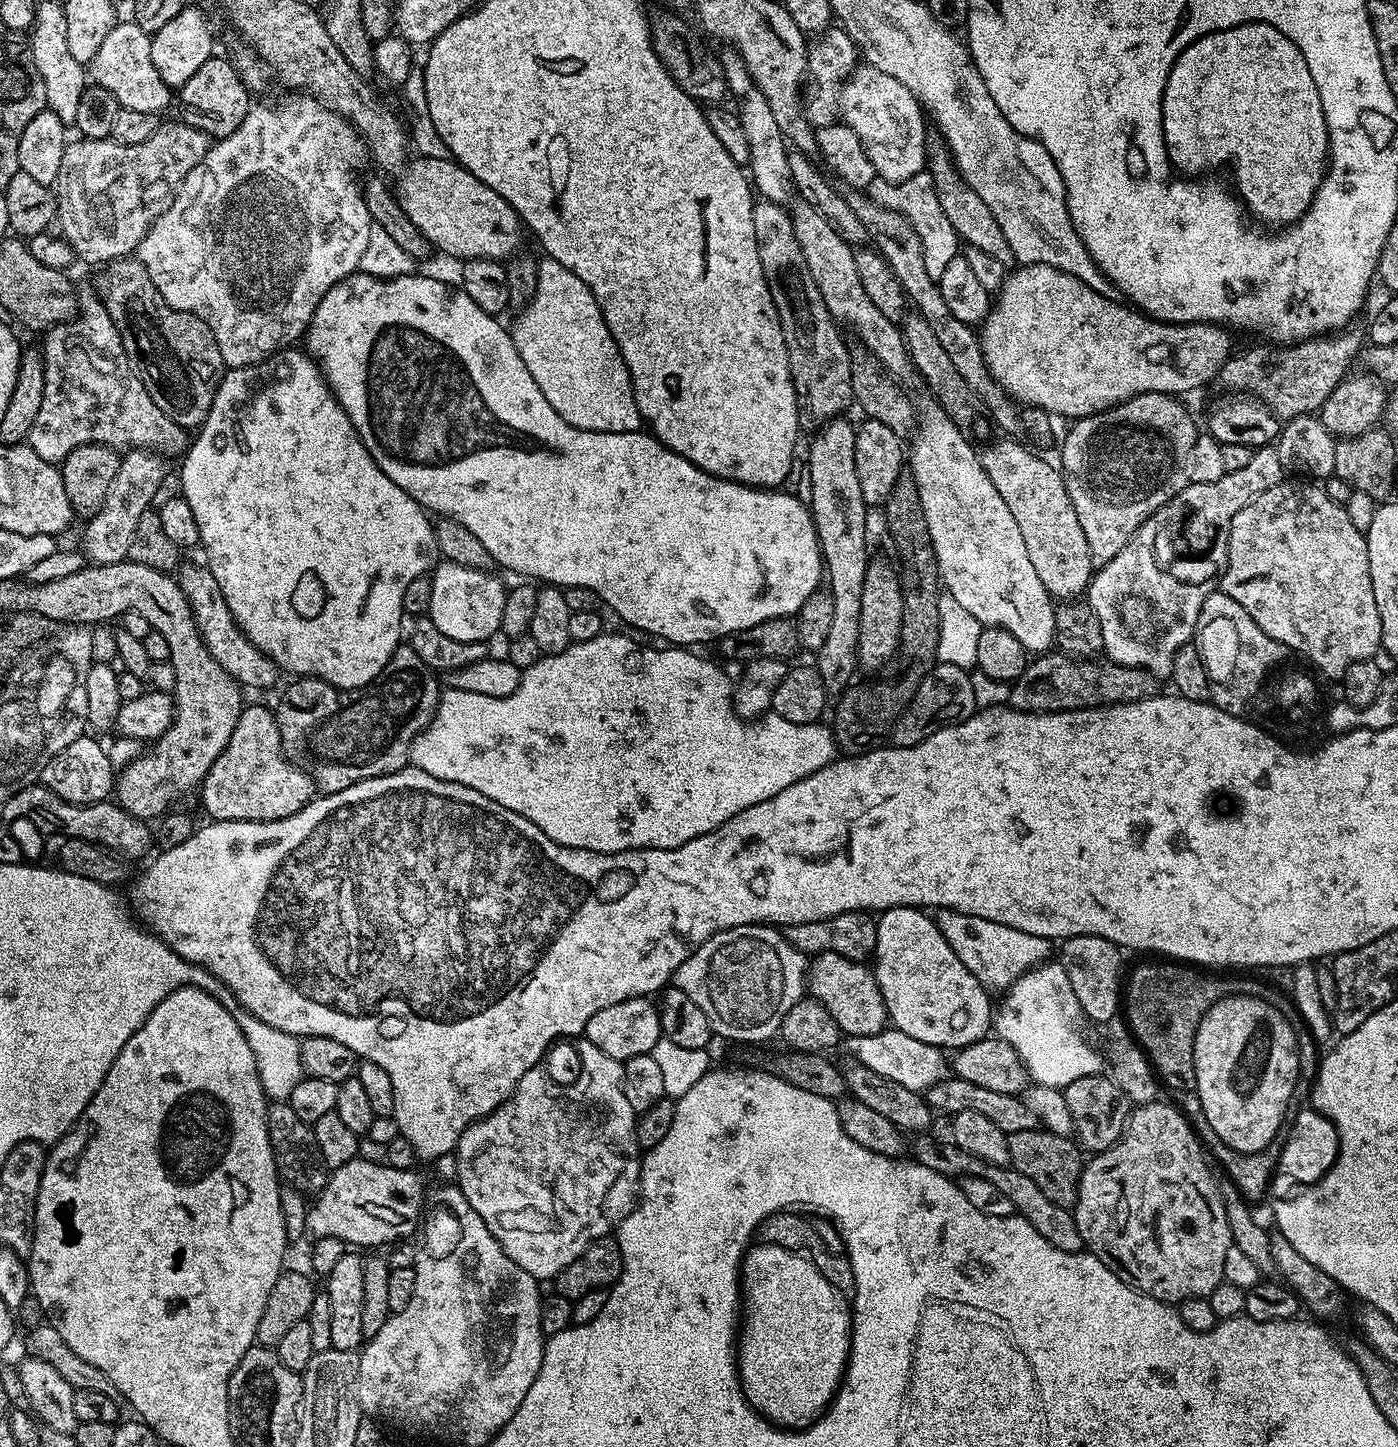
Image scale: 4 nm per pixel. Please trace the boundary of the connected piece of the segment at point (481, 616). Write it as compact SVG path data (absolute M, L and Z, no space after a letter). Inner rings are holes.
M447 562L437 563L430 573L432 585L430 586L430 606L426 616L446 634L446 638L458 638L458 642L488 642L492 635L500 632L502 622L502 606L506 584L503 584L496 576L491 576L491 571L483 568L467 568Z

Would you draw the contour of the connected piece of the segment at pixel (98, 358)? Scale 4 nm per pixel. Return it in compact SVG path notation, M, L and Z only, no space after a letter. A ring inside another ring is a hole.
M81 291L75 317L43 333L46 386L42 386L42 406L34 426L30 426L26 443L38 458L55 465L70 450L87 444L183 457L190 443L189 429L178 426L178 422L166 418L154 406L154 398L146 394L146 386L132 371L122 338L104 308L103 299L93 292Z

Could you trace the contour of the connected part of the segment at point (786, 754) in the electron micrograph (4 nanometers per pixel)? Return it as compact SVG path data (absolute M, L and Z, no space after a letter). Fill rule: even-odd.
M601 634L598 638L578 640L569 644L566 650L541 655L540 660L534 662L534 666L525 669L520 685L509 697L487 697L483 694L474 694L467 690L454 688L441 691L440 705L436 707L436 712L432 716L431 722L428 723L427 728L423 732L418 734L418 738L414 738L412 743L411 767L422 770L426 774L434 774L434 778L442 778L446 782L470 786L470 790L478 790L478 794L486 794L486 798L498 802L498 806L506 806L506 810L514 810L514 814L522 814L522 818L534 822L534 826L538 826L538 830L542 830L542 834L546 834L546 838L563 844L567 848L584 847L591 852L625 852L628 848L677 848L694 838L698 838L702 834L710 834L718 826L722 826L722 822L730 822L730 818L734 818L734 814L742 814L742 810L746 810L750 806L758 806L758 802L766 802L766 798L774 798L774 794L778 794L778 790L786 790L786 786L794 786L794 782L802 782L802 778L822 770L822 766L826 766L829 761L837 759L836 738L833 736L832 729L827 723L795 724L794 722L786 722L781 716L772 714L767 717L767 720L769 719L768 724L760 724L764 722L749 722L745 717L738 716L732 702L732 693L734 691L733 677L728 677L718 665L711 664L710 661L703 660L700 656L695 656L692 653L695 651L689 650L684 646L660 646L664 648L644 648L640 652L638 641L631 640L628 636L608 635Z

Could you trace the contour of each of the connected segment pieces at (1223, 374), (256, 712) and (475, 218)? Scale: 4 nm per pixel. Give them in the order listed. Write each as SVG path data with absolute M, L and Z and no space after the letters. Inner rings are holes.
M1345 326L1309 340L1294 344L1260 342L1237 356L1229 355L1220 367L1218 384L1236 394L1251 394L1262 401L1270 411L1281 418L1319 413L1326 398L1349 375L1348 368L1359 357L1362 332L1356 326Z
M249 703L241 708L238 726L226 742L226 750L218 754L218 762L210 766L198 795L204 799L204 808L212 820L281 820L301 812L317 795L318 789L309 773L299 763L288 759L280 741L276 713L271 707Z
M428 156L425 160L415 160L413 159L399 173L400 185L395 185L394 195L399 200L402 210L406 210L406 218L414 222L416 229L424 235L433 249L441 248L446 255L457 256L457 261L460 262L466 260L504 262L521 251L519 248L522 219L502 196L487 188L482 181L474 178L474 174L467 172L461 164L457 164L451 158L439 160L436 156Z

